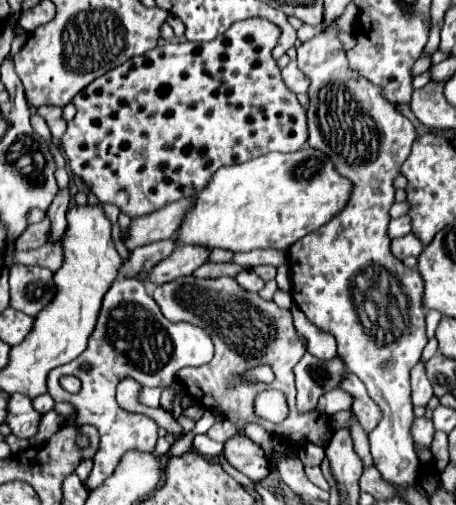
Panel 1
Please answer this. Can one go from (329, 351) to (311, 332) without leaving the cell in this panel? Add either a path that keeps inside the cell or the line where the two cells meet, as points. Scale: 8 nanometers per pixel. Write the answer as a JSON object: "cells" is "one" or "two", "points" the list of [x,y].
{"cells":"one","points":[[320,343]]}

